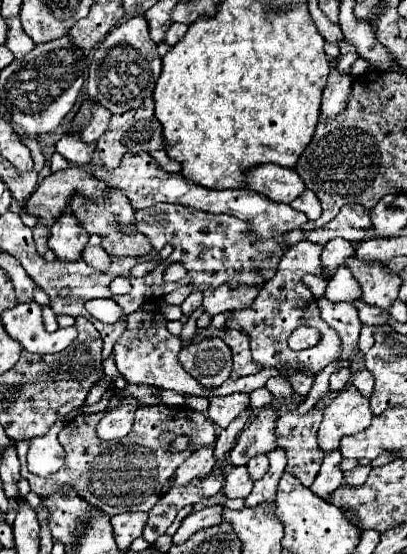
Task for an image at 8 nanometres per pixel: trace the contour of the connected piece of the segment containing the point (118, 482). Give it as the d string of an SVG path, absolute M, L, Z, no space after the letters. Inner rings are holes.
M119 396L111 398L109 406L103 412L81 414L63 426L63 430L59 432L59 442L65 448L65 464L59 472L47 478L35 476L27 470L25 456L27 456L29 442L27 440L17 442L21 476L29 480L29 486L37 496L47 496L49 492L57 492L59 488L71 486L77 490L81 498L85 498L89 504L97 506L99 510L107 512L109 516L115 516L121 512L149 512L157 504L163 484L173 476L179 464L187 460L187 456L193 450L199 450L203 446L213 446L217 440L215 424L203 412L191 410L187 406L177 408L177 406L157 404L157 406L139 406L135 412L135 422L131 432L121 440L105 442L97 436L95 426L99 424L101 416L109 412L109 408L115 408L121 404L119 400L121 400ZM179 434L187 434L193 440L191 448L179 454L167 452L167 444Z

